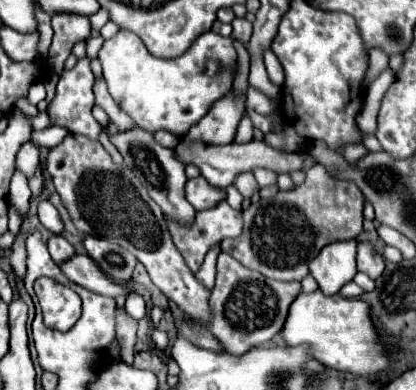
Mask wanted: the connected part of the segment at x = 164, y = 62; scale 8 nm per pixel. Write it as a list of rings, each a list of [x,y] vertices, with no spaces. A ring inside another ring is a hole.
[[[121,29],[115,37],[103,43],[99,59],[103,65],[103,77],[107,81],[109,95],[139,127],[147,131],[167,129],[181,137],[213,107],[215,101],[223,99],[229,93],[233,83],[231,65],[237,61],[237,53],[231,37],[207,31],[201,33],[183,55],[175,59],[159,59],[147,51],[143,41],[135,33]],[[207,57],[221,61],[225,65],[223,73],[205,77],[203,61],[207,61]]]

